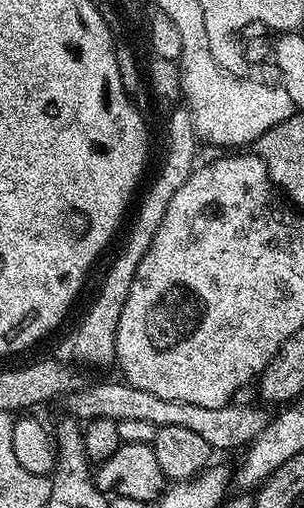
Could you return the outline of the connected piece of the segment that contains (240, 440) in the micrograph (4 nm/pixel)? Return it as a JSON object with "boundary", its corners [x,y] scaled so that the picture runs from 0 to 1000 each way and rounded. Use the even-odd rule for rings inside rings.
{"boundary":[[[414,750],[391,754],[313,754],[276,760],[201,785],[201,795],[224,819],[263,829],[306,825],[368,825],[398,829],[490,829],[507,841],[586,837],[625,844],[691,876],[697,890],[773,888],[809,882],[878,841],[885,817],[862,809],[862,799],[796,801],[747,793],[737,801],[674,805],[674,797],[622,797],[595,789],[543,789],[543,781],[513,781],[507,774],[477,774]],[[786,880],[786,882],[783,882]]]}

